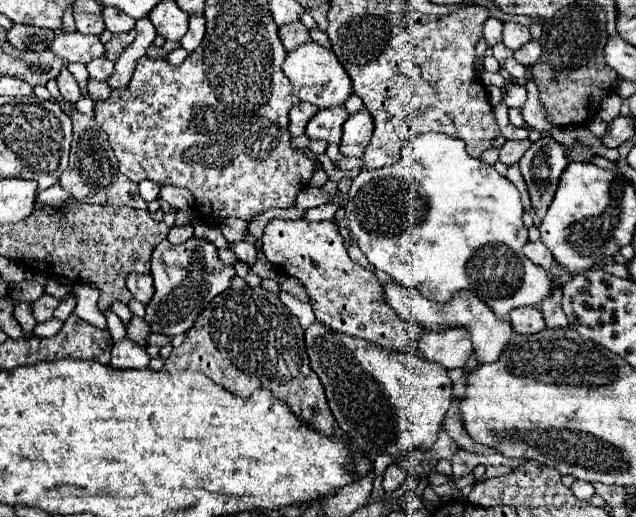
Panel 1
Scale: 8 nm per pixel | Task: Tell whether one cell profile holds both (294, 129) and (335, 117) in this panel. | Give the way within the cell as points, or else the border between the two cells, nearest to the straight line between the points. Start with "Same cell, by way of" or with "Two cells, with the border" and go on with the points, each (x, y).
Two cells, with the border (305, 134), (307, 123), (309, 123), (309, 121), (320, 110)

